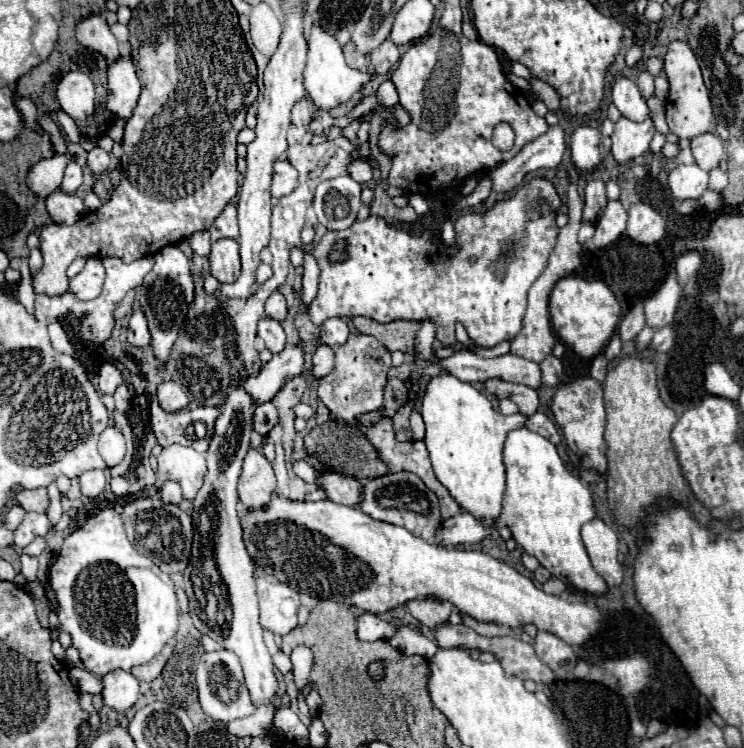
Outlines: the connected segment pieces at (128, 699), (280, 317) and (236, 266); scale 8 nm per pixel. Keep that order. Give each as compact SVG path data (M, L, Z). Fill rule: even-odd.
M125 670L103 676L103 702L119 712L129 710L139 698L139 680Z
M273 292L265 304L265 314L277 322L283 322L287 318L287 302L281 292Z
M223 238L211 244L211 254L209 254L209 262L211 262L211 274L221 282L235 282L239 278L239 270L241 270L241 262L239 262L239 244L237 240L231 238Z

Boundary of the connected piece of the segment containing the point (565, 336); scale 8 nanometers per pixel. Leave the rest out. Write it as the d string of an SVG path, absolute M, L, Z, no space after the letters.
M572 274L559 280L553 288L549 299L549 312L561 340L565 340L579 356L593 358L601 352L601 348L617 330L621 308L615 294L605 282L587 281Z

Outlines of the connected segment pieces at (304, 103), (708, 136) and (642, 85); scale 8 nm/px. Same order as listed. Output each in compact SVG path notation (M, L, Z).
M307 98L299 100L299 102L293 106L291 122L293 122L295 126L303 126L303 124L309 124L309 122L311 122L311 102L309 102Z
M705 132L705 134L691 138L691 150L693 150L695 162L707 172L713 170L715 166L719 166L721 158L725 154L723 140L713 132Z
M641 72L641 74L639 74L637 86L639 86L639 90L641 90L641 94L643 94L645 98L653 96L653 90L655 90L655 86L653 86L653 76L651 76L649 72Z

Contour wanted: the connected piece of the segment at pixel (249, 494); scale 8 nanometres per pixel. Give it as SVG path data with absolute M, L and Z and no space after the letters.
M251 448L239 476L239 498L247 508L259 508L275 494L275 474L259 448Z

